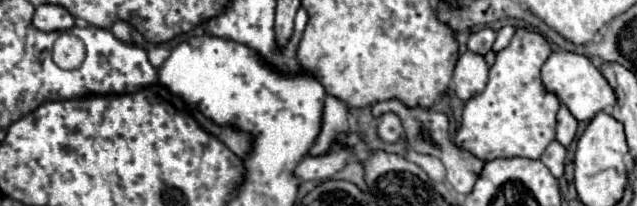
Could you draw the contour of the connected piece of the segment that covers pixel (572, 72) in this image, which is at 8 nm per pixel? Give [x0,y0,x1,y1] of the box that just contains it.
[541,52,615,122]

